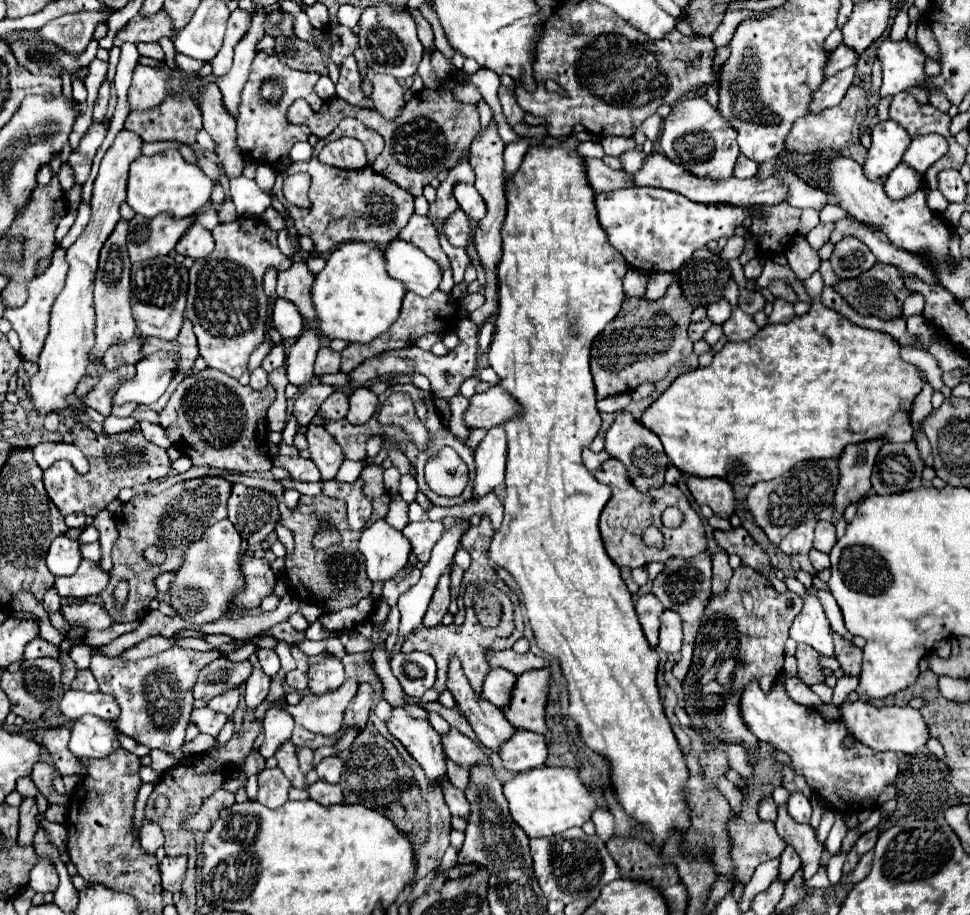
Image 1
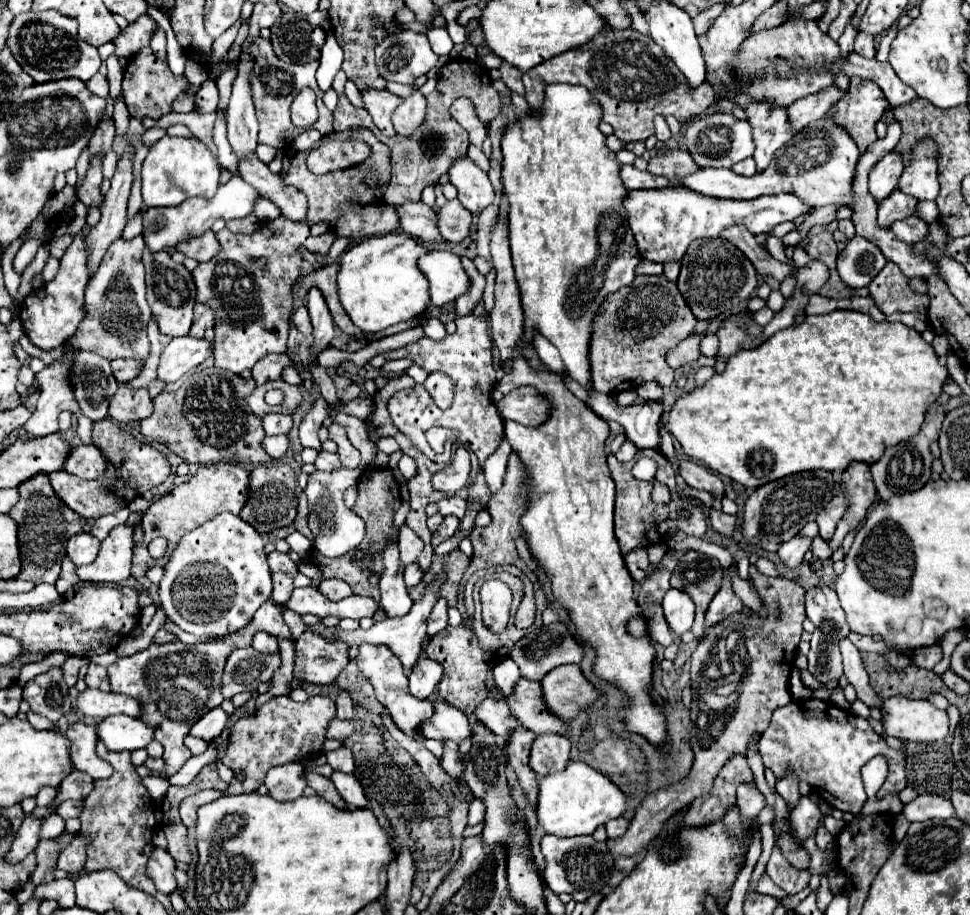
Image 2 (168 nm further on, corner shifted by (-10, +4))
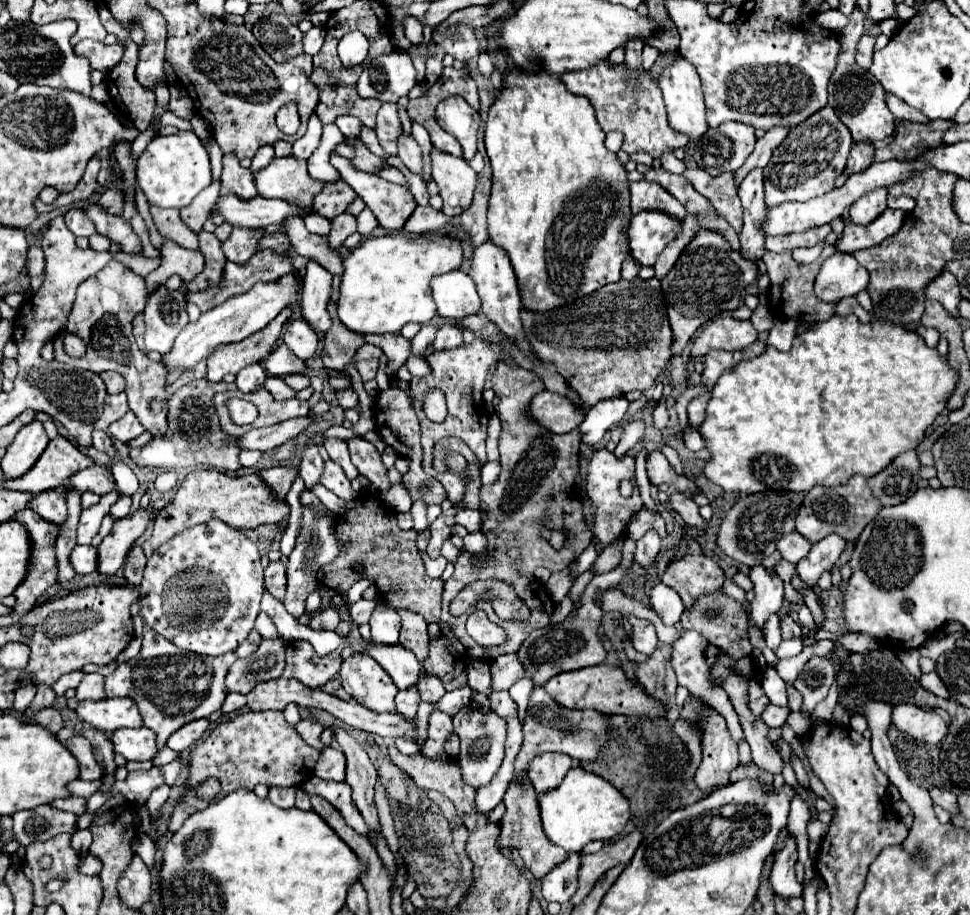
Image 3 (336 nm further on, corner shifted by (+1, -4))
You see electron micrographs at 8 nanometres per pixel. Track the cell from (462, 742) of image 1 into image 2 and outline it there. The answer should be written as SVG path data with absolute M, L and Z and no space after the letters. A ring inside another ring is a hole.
M436 700L434 704L434 718L424 724L422 736L424 738L434 738L434 740L452 740L456 744L470 740L472 738L472 728L470 722L462 712L452 708L450 704Z

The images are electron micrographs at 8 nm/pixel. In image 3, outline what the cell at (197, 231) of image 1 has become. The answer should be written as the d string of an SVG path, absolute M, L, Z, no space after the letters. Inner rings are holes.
M165 240L161 254L163 254L161 266L159 266L157 270L153 270L153 272L145 278L147 294L155 292L157 286L165 284L165 280L167 280L169 276L173 276L173 274L181 276L183 282L193 280L193 276L197 276L197 274L203 270L203 264L205 264L205 258L201 256L201 252L181 248L181 246L175 244L173 240Z

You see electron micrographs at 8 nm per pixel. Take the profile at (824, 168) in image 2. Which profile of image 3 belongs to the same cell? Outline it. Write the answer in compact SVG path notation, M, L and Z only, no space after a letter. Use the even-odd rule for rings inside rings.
M831 106L809 116L805 124L799 124L787 136L791 136L791 146L779 146L775 150L775 166L767 166L763 170L767 206L777 206L787 200L805 202L831 192L835 178L845 170L845 160L853 146L849 128L837 120Z

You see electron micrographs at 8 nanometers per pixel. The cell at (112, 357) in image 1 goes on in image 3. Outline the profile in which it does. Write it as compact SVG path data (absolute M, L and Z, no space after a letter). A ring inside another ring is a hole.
M101 372L99 376L107 386L107 394L119 394L125 390L125 378L121 378L117 372Z

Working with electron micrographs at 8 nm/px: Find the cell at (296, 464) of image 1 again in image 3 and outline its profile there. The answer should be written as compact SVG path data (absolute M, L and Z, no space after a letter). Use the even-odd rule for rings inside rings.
M325 462L325 472L321 478L321 484L325 488L329 488L333 494L337 494L341 500L353 500L357 496L357 492L351 488L351 480L345 476L343 468L337 466L335 462Z

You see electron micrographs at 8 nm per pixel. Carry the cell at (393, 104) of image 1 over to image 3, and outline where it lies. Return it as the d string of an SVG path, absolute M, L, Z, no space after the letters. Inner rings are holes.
M407 134L399 136L399 154L397 156L403 160L403 164L409 168L409 172L423 176L423 154L413 136L407 136Z

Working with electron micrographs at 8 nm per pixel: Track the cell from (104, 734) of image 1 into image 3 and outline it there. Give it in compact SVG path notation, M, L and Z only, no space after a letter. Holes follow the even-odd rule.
M119 728L111 736L113 748L117 754L125 756L125 760L153 760L159 752L157 738L149 728Z

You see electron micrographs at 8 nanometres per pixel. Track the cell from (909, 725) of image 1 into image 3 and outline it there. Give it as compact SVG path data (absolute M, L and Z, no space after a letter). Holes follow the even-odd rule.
M897 704L893 710L893 724L911 738L929 744L941 742L947 734L947 724L937 712L921 710L915 704Z

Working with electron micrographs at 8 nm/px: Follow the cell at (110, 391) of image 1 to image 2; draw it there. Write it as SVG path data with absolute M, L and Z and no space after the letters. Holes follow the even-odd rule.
M118 382L116 396L112 396L108 416L116 422L128 424L132 420L144 420L152 414L152 400L146 388L132 388L128 382Z

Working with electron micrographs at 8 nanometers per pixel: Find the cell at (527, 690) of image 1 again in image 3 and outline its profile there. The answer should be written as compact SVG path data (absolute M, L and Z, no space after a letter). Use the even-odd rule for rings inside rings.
M599 664L589 666L573 672L563 672L559 676L553 676L545 684L545 690L565 708L597 708L605 714L623 714L623 716L643 716L643 718L665 718L665 706L649 696L643 686L637 680L627 678L623 668Z

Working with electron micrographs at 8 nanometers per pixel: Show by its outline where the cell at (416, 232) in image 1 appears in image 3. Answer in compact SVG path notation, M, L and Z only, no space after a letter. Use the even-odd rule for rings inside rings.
M331 152L331 166L337 168L337 172L341 174L341 178L363 198L363 202L367 204L367 208L371 208L371 212L375 214L377 222L387 228L387 230L401 230L403 224L407 222L407 218L411 216L411 212L415 210L415 198L413 194L405 188L405 186L399 186L399 184L391 184L391 182L385 182L381 178L377 178L375 174L367 174L367 172L361 172L353 166L351 160Z

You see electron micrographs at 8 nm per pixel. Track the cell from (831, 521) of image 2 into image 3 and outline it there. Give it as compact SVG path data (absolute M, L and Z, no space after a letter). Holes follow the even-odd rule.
M857 474L849 480L845 486L817 486L805 494L805 500L801 504L801 512L797 514L795 528L799 534L803 534L811 544L817 544L829 534L841 534L847 542L855 542L863 528L875 519L877 512L881 510L881 502L871 494L871 488L867 486L867 478Z

